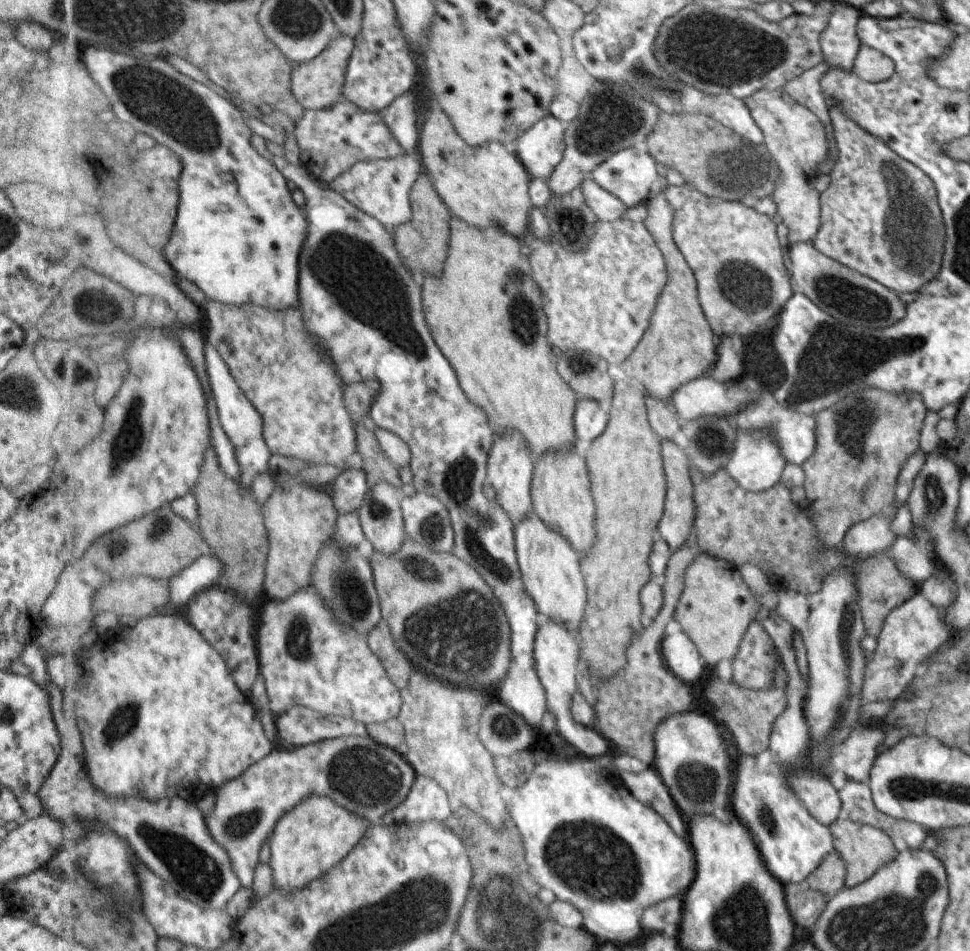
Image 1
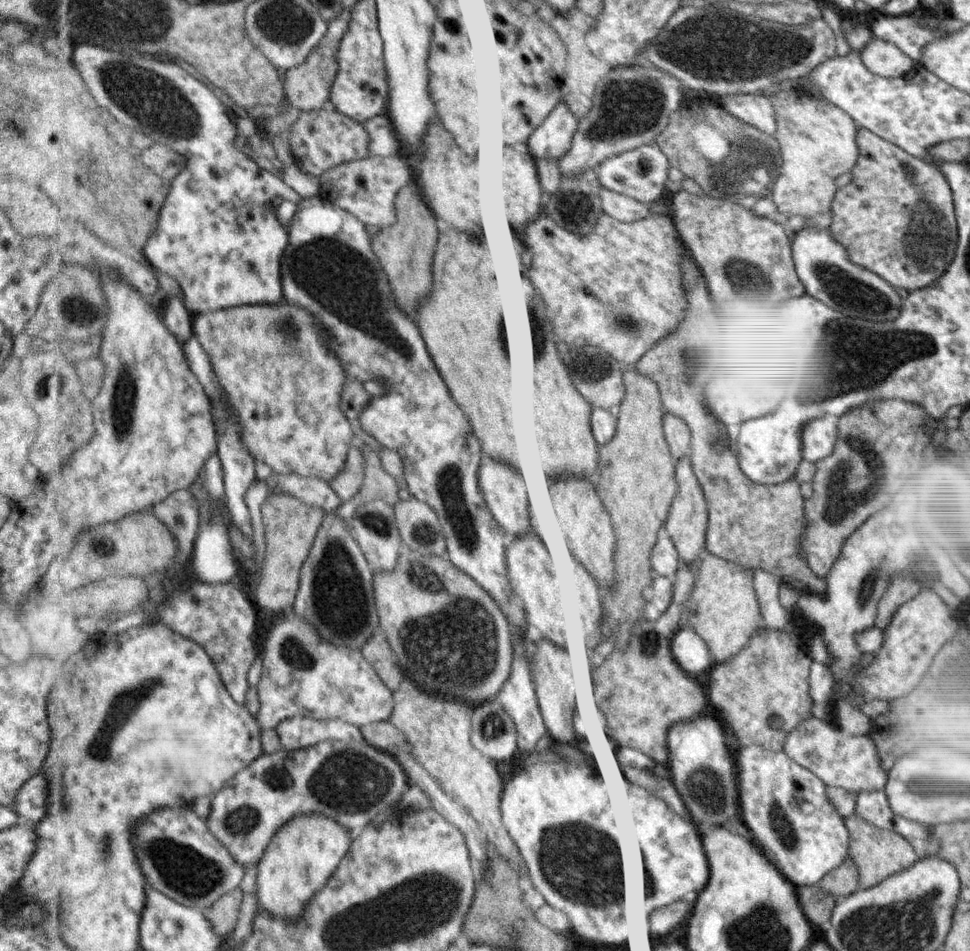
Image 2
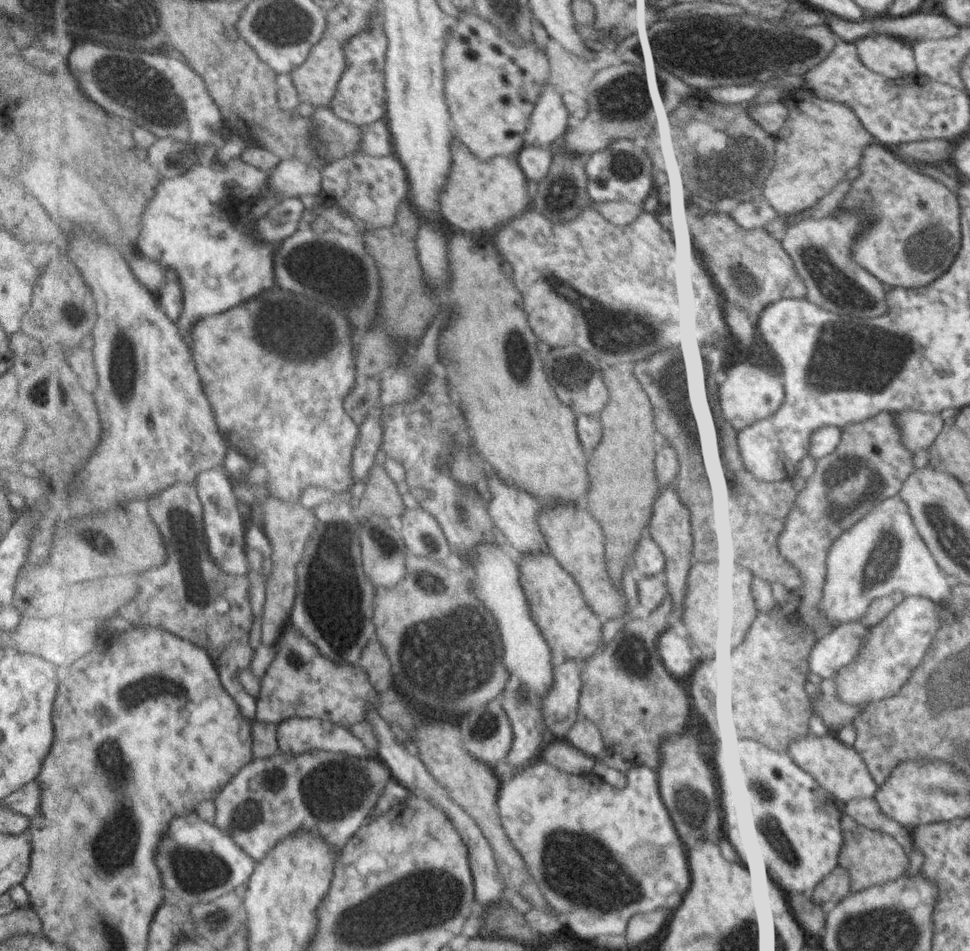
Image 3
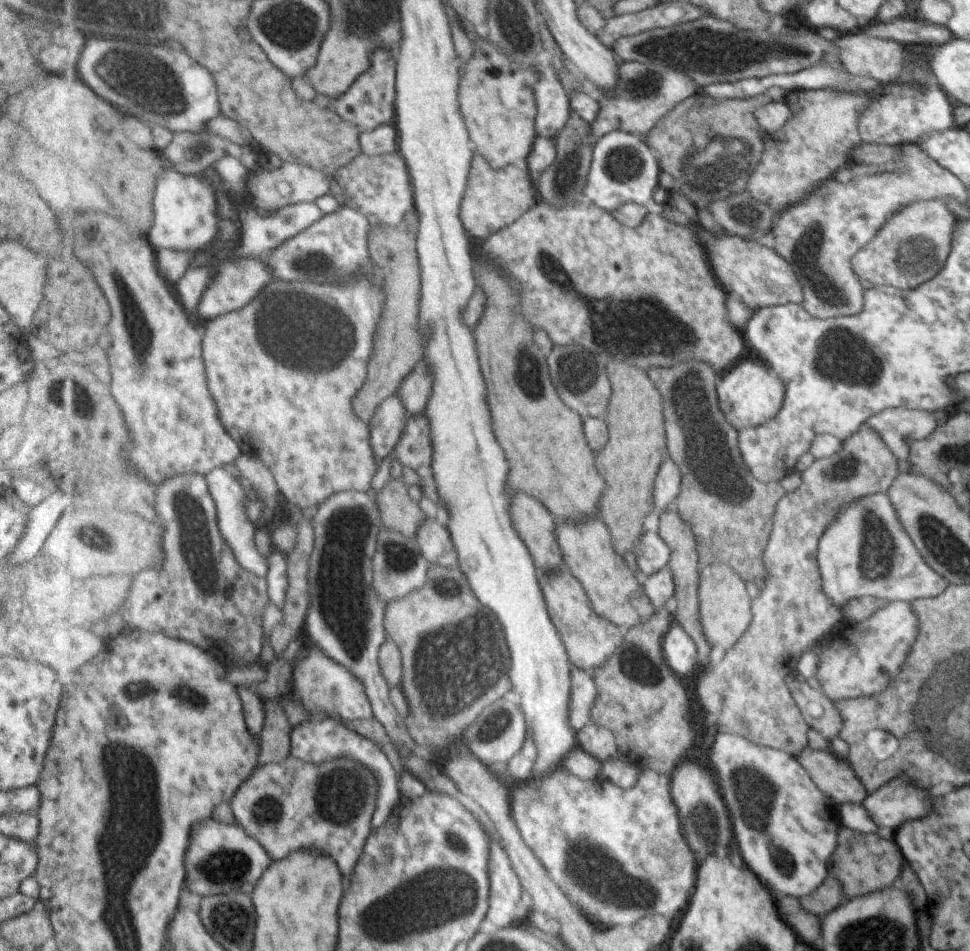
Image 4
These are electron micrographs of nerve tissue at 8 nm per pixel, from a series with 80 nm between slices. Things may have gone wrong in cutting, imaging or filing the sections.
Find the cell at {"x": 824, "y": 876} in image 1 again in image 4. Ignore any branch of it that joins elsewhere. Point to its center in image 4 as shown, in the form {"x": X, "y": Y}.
{"x": 830, "y": 894}

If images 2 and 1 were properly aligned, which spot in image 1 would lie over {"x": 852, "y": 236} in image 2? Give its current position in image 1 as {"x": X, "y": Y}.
{"x": 840, "y": 238}

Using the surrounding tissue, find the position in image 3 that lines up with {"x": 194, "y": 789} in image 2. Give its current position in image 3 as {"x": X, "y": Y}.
{"x": 195, "y": 788}

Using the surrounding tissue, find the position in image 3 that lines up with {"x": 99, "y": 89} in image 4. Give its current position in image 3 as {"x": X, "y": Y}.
{"x": 90, "y": 90}

